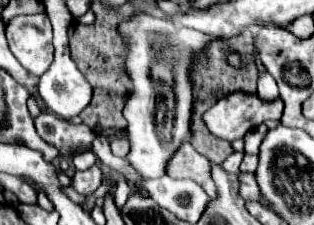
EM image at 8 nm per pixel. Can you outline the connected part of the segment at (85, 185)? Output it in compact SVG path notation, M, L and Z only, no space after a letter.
M94 165L94 167L86 169L86 171L76 171L74 177L72 177L72 187L78 193L88 195L88 193L92 193L92 191L98 189L100 179L102 179L102 171L100 171L100 167Z

